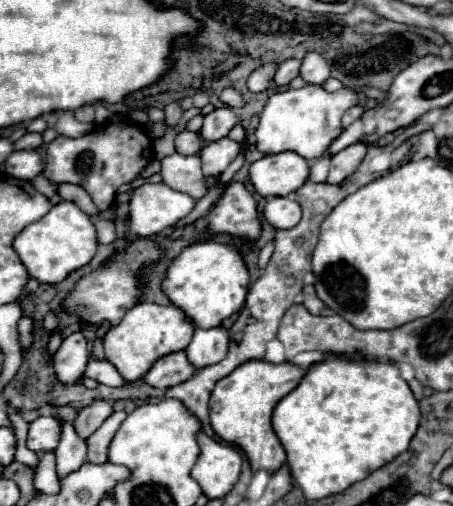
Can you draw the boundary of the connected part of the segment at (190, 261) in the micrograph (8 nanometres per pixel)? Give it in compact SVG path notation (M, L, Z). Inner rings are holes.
M213 240L197 242L179 252L167 266L165 278L161 282L163 294L173 306L183 310L185 318L197 328L215 328L225 318L241 310L249 286L249 274L245 262L237 248L229 244L219 244Z

